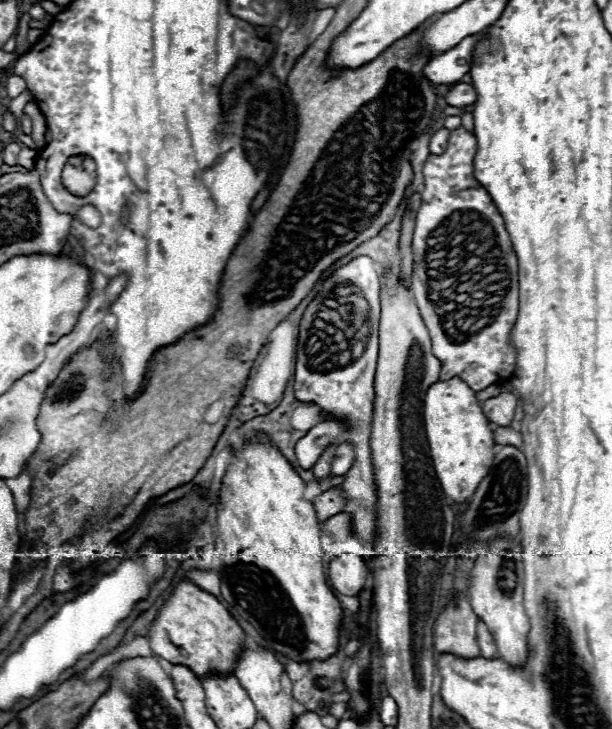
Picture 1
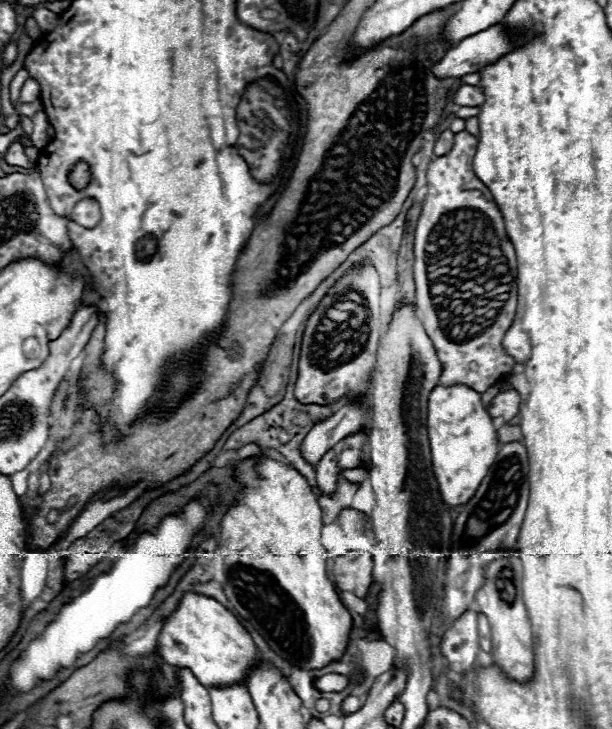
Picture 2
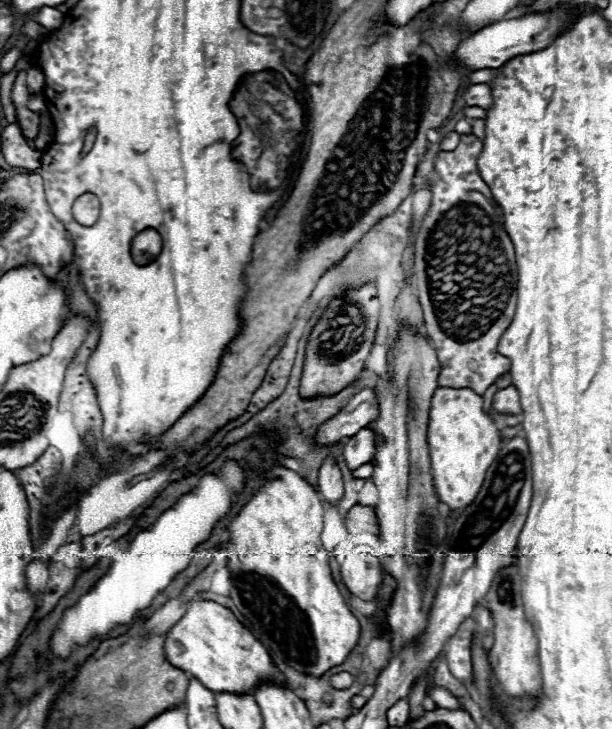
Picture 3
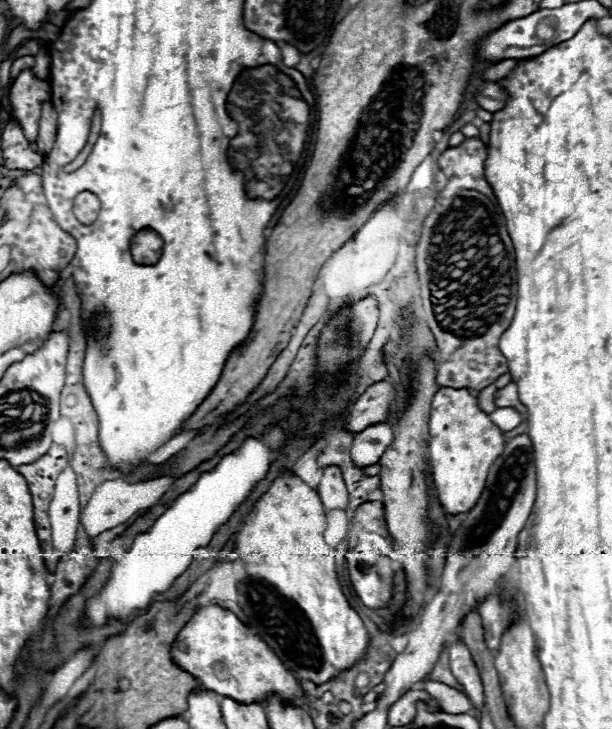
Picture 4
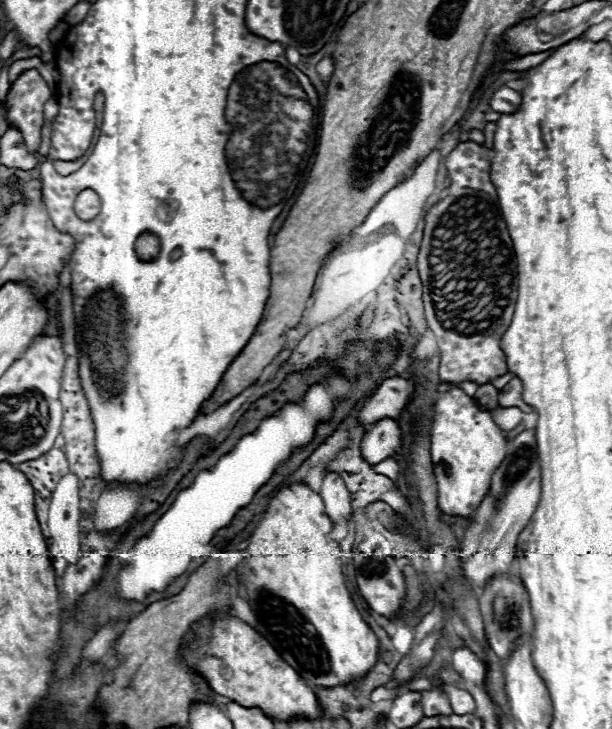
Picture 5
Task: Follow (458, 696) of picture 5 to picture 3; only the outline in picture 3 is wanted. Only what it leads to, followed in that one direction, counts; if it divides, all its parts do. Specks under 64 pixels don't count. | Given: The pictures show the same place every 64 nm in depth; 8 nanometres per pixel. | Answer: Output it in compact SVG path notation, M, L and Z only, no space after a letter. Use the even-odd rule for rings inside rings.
M432 686L432 688L428 688L428 694L434 698L434 702L436 702L438 708L446 708L446 710L462 710L458 698L456 698L452 692L448 692L446 688Z

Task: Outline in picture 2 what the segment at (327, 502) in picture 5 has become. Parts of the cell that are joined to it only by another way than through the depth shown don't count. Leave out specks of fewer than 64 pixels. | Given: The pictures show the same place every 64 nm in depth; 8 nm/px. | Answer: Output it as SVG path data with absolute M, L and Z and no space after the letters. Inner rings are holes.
M328 450L318 466L316 466L316 480L322 494L334 494L338 488L340 468L338 468L338 450Z

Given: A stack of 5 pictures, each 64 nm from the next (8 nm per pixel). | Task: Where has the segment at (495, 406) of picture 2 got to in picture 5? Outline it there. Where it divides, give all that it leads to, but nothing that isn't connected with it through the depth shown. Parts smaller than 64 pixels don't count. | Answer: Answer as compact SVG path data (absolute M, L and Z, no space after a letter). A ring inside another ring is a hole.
M516 376L498 392L498 404L504 408L518 406L522 412L534 412L534 408L522 400L522 380Z

